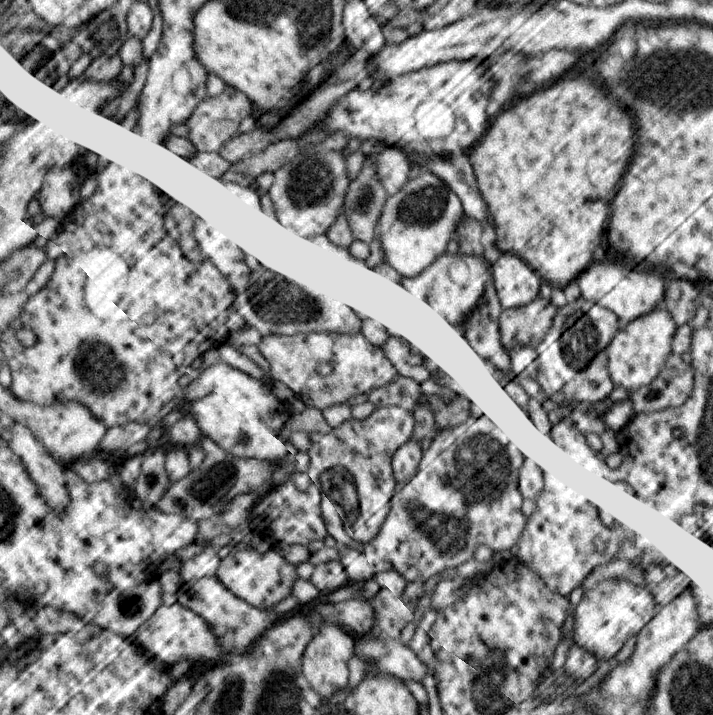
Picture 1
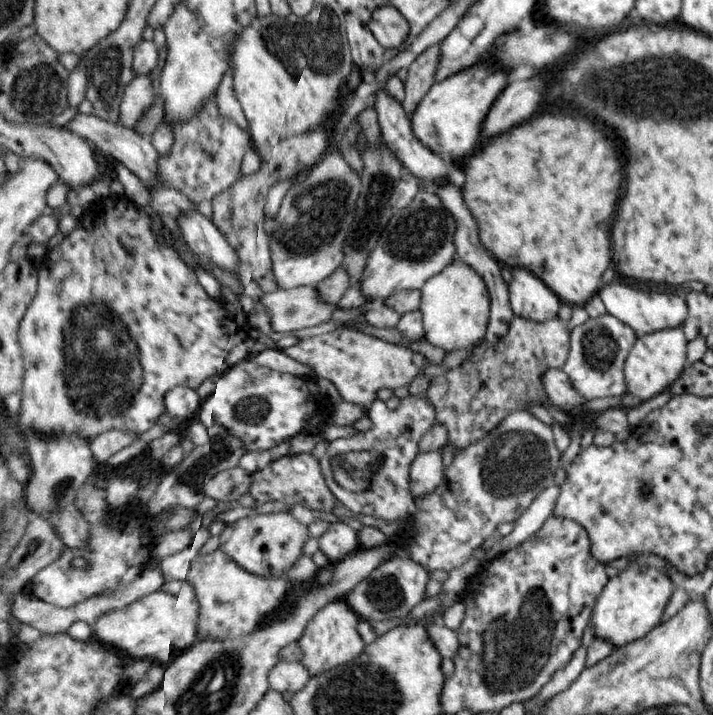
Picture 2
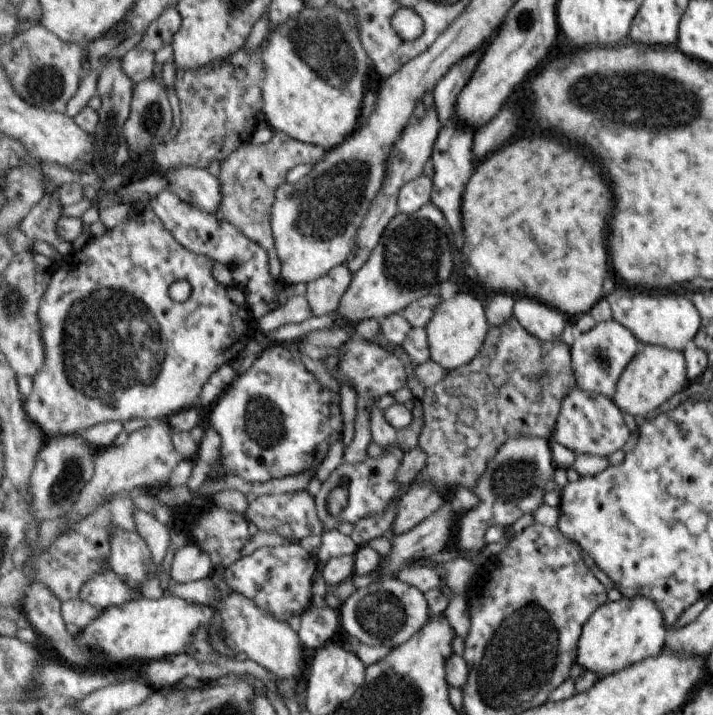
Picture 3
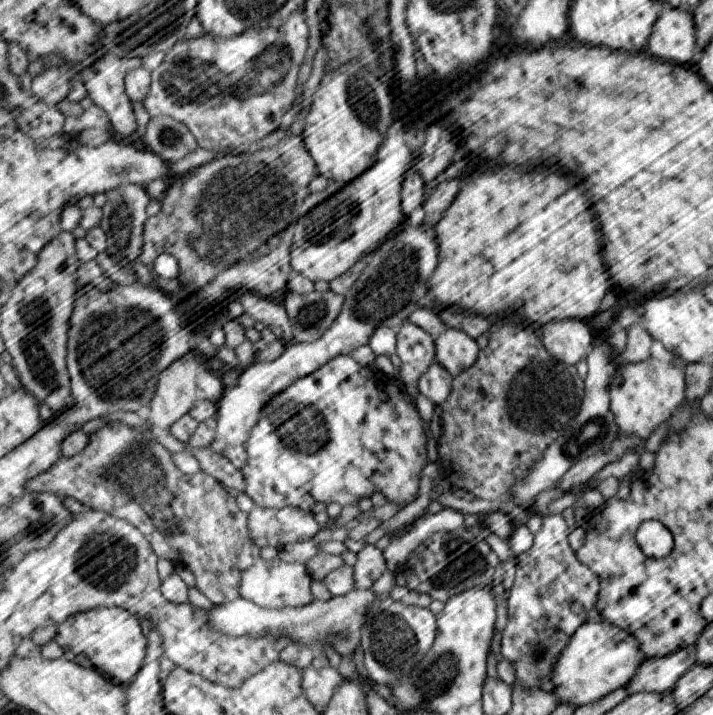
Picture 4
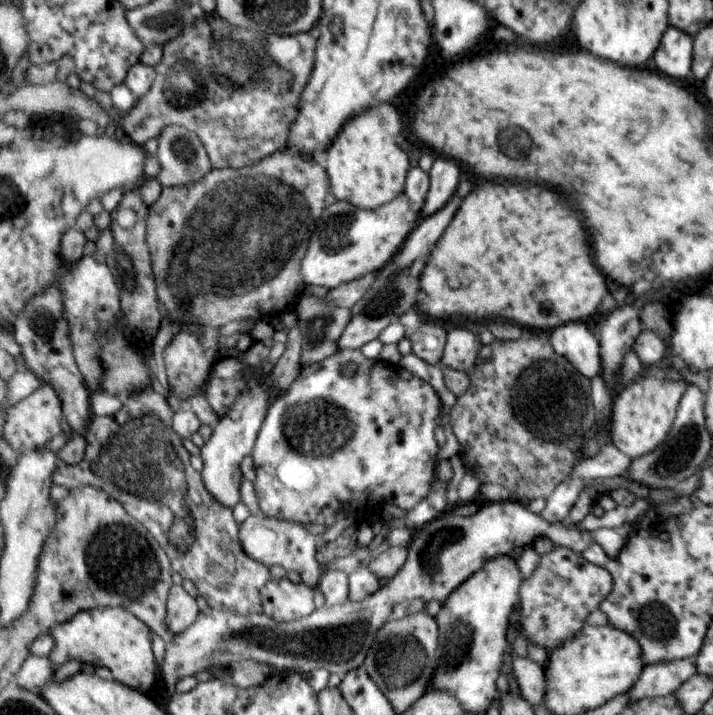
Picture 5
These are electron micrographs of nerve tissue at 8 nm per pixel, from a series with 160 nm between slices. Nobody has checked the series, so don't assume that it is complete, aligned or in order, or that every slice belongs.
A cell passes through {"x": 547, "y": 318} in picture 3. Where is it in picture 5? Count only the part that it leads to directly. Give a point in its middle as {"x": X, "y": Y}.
{"x": 577, "y": 343}

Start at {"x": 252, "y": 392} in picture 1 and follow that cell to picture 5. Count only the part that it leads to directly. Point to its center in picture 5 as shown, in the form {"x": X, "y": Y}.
{"x": 327, "y": 440}

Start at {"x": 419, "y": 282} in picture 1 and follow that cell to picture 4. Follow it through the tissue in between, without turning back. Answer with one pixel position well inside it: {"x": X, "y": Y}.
{"x": 456, "y": 351}

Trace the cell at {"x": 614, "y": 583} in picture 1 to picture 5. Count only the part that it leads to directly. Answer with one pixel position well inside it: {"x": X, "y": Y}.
{"x": 604, "y": 662}

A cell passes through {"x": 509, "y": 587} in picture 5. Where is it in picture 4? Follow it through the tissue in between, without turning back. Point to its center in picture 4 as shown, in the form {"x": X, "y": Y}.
{"x": 452, "y": 681}

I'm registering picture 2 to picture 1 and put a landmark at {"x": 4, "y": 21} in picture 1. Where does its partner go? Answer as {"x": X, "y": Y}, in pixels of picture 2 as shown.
{"x": 3, "y": 46}

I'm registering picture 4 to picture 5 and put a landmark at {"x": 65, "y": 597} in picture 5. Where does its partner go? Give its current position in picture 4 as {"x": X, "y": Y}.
{"x": 56, "y": 599}

